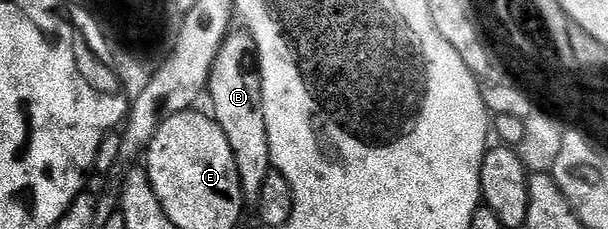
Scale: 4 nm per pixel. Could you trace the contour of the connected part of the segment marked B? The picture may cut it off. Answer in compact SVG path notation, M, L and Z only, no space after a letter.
M231 30L221 45L213 62L209 83L211 108L215 121L221 126L229 146L233 150L233 162L237 162L237 174L241 178L241 190L248 205L258 205L261 186L273 171L269 150L269 130L265 126L263 91L259 81L259 69L255 43L246 30Z

